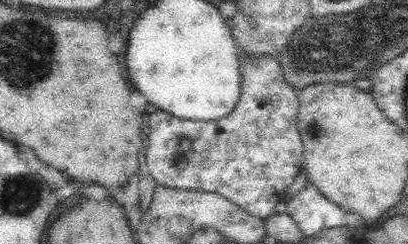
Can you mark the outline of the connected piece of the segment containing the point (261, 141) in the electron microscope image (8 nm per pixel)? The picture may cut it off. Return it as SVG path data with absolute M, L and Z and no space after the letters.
M239 56L239 60L241 63L242 93L238 103L234 106L231 115L219 119L218 121L192 121L180 119L170 115L169 113L159 110L158 112L146 117L145 136L147 152L145 157L147 159L147 167L150 171L150 177L154 178L158 185L181 190L218 193L220 196L236 204L236 206L239 208L242 208L242 210L250 213L250 215L254 216L254 218L266 220L274 215L274 206L279 200L283 200L285 189L293 182L293 179L296 177L296 175L298 175L298 172L303 169L303 143L295 119L300 107L302 88L290 85L282 73L279 61L274 60L274 58L270 56L252 58L250 59L251 62L248 62L244 56Z

